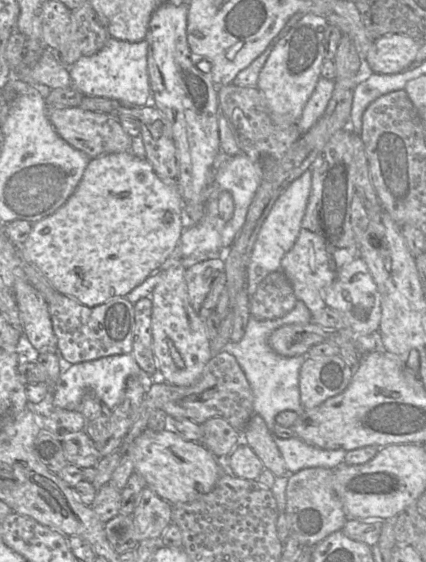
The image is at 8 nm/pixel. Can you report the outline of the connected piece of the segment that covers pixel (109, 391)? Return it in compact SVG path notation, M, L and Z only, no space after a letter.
M131 353L67 364L60 372L60 377L52 389L52 404L60 409L77 410L83 396L91 391L112 411L124 394L126 379L132 375L139 377L146 388L153 383L151 376L139 367Z

